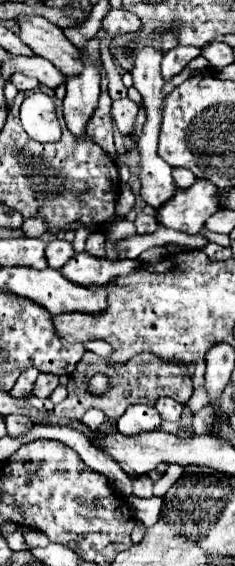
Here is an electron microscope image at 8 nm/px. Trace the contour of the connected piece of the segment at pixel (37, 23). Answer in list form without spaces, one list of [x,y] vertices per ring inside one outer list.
[[[19,16],[21,40],[35,52],[49,60],[63,76],[75,76],[81,72],[81,60],[77,60],[77,48],[65,38],[63,30],[39,16]]]

